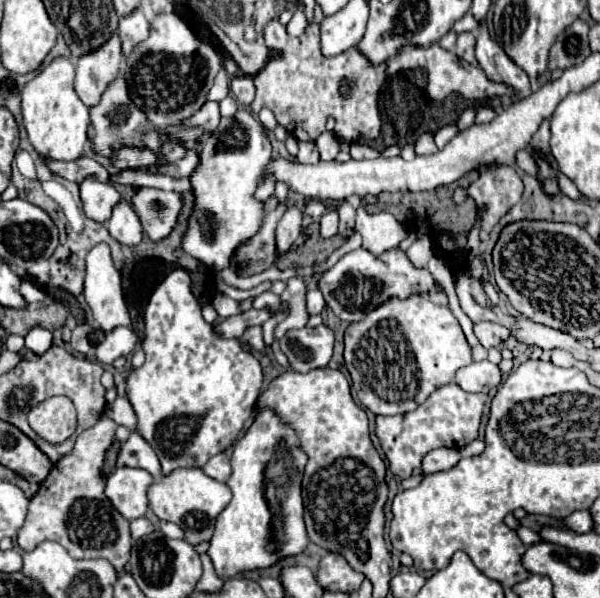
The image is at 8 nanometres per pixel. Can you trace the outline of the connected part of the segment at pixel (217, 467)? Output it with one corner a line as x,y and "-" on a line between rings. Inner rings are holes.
219,453
215,457
211,457
203,467
201,467
209,477
225,483
231,475
231,467
229,467
229,457
225,453

